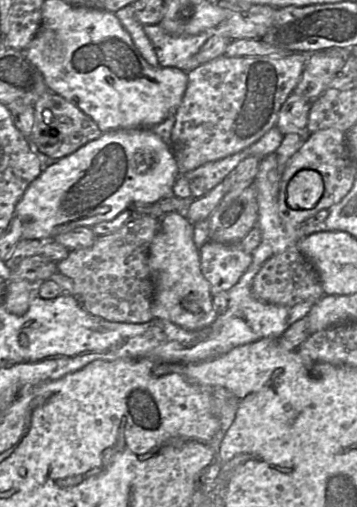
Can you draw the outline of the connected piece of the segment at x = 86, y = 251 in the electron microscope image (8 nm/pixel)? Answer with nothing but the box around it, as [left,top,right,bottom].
[57,215,161,324]

